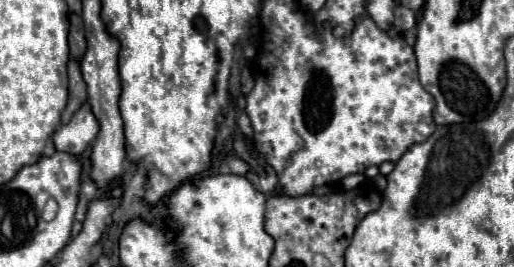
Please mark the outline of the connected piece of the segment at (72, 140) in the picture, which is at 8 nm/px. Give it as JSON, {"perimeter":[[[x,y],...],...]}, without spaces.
{"perimeter":[[[85,103],[67,125],[61,125],[55,133],[53,133],[53,145],[57,151],[69,153],[69,155],[81,155],[89,143],[95,139],[99,131],[99,123],[95,119],[95,115],[91,113],[89,105]]]}

